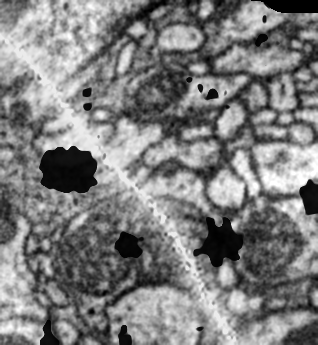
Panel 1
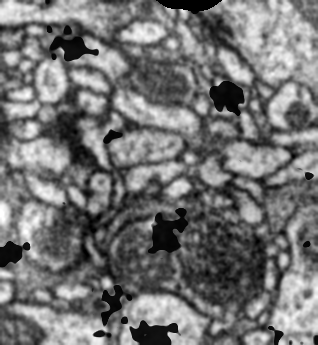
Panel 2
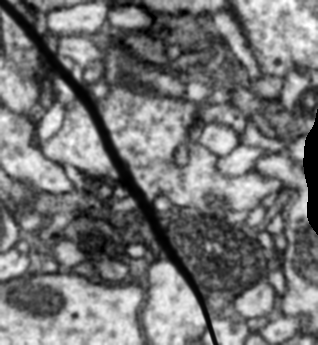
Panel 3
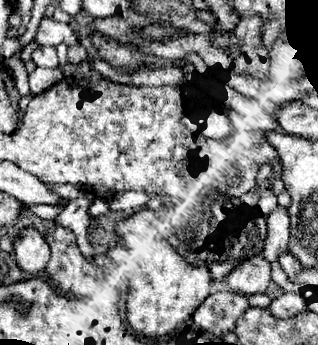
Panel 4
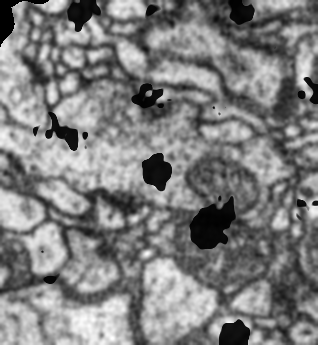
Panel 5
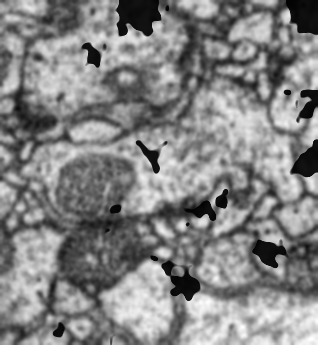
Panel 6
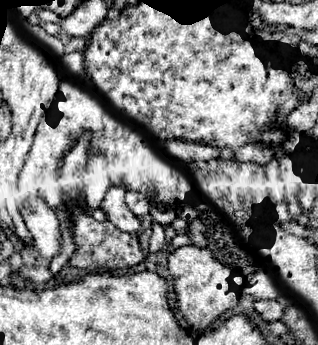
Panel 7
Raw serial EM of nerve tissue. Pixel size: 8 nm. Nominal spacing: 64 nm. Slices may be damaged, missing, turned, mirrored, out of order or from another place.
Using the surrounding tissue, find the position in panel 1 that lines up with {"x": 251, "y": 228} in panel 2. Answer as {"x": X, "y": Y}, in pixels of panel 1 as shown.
{"x": 65, "y": 218}

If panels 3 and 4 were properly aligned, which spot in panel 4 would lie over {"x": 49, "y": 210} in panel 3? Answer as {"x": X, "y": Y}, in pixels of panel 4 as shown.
{"x": 19, "y": 216}

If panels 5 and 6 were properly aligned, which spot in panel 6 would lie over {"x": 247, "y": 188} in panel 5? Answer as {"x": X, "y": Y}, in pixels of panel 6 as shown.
{"x": 70, "y": 188}

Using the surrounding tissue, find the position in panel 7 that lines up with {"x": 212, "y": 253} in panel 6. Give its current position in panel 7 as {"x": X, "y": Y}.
{"x": 128, "y": 239}

